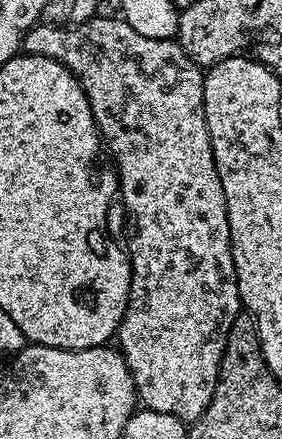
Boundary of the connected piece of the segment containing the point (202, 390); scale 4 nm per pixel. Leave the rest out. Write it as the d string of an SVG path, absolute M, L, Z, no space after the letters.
M93 17L86 20L85 23L71 25L57 25L41 21L26 32L22 47L29 55L50 57L54 61L66 65L66 69L72 71L72 75L82 85L82 89L90 101L90 109L94 113L94 121L100 131L103 146L106 148L107 154L109 151L113 161L116 162L114 170L118 180L118 199L119 202L120 199L124 202L124 211L128 214L128 227L132 230L133 235L133 239L126 243L126 250L132 265L132 280L130 281L128 304L124 310L124 319L120 323L118 332L118 340L120 339L118 350L124 355L126 365L134 377L139 402L147 410L170 413L185 421L195 421L200 419L205 409L212 404L214 389L218 381L220 358L226 349L226 337L230 333L230 325L234 325L234 317L241 314L242 311L240 290L236 284L236 270L232 256L226 197L222 189L222 181L218 177L218 169L214 165L212 142L204 116L205 72L183 51L175 38L155 40L151 37L144 37L141 33L136 33L123 18L100 18Z

